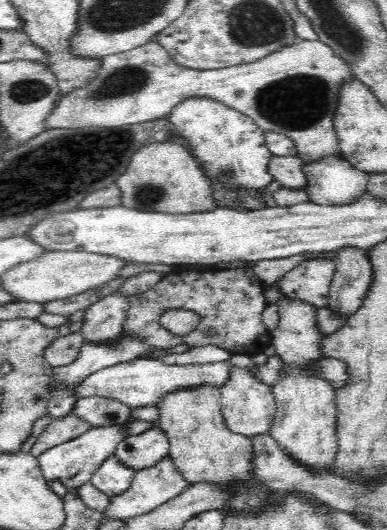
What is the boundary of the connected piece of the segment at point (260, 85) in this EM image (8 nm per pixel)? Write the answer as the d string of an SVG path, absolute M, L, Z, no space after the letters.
M299 40L298 43L273 52L266 58L248 64L218 68L215 70L195 70L175 63L168 51L157 42L145 44L133 51L108 55L96 72L95 80L87 86L62 94L55 108L44 120L44 127L51 128L113 128L127 124L141 124L165 118L171 109L187 98L211 98L229 108L252 117L254 123L264 132L278 132L294 140L297 157L305 164L323 160L329 156L341 155L338 138L334 129L333 119L339 102L340 86L355 79L347 61L337 57L331 47L321 40Z

